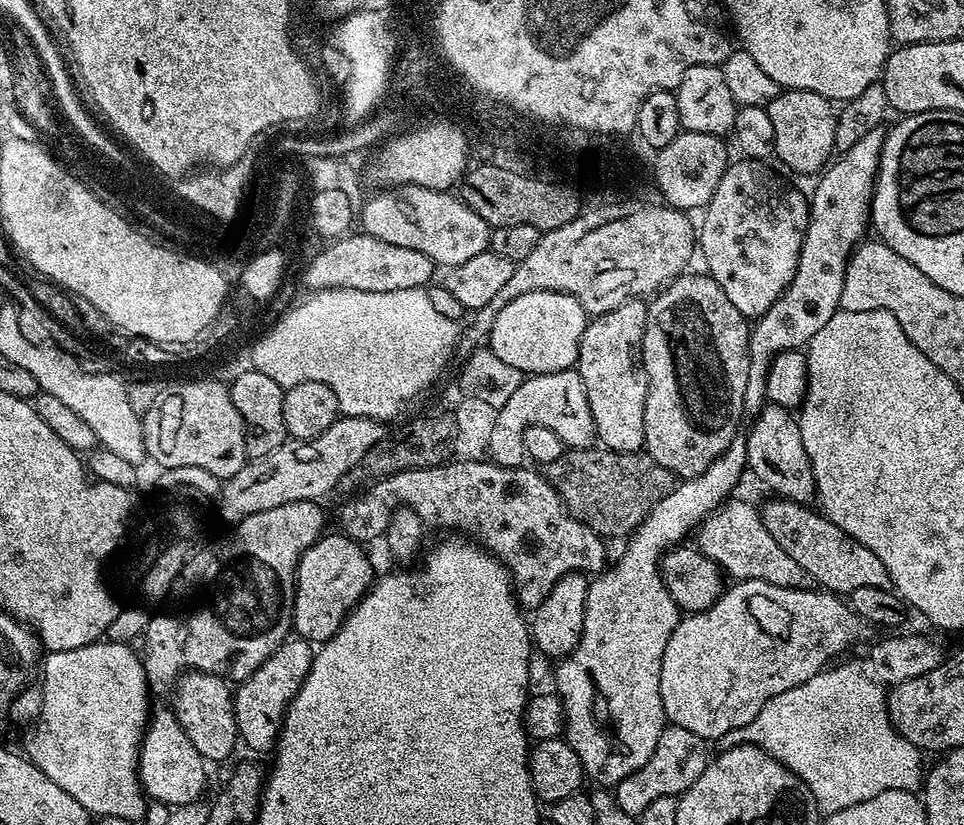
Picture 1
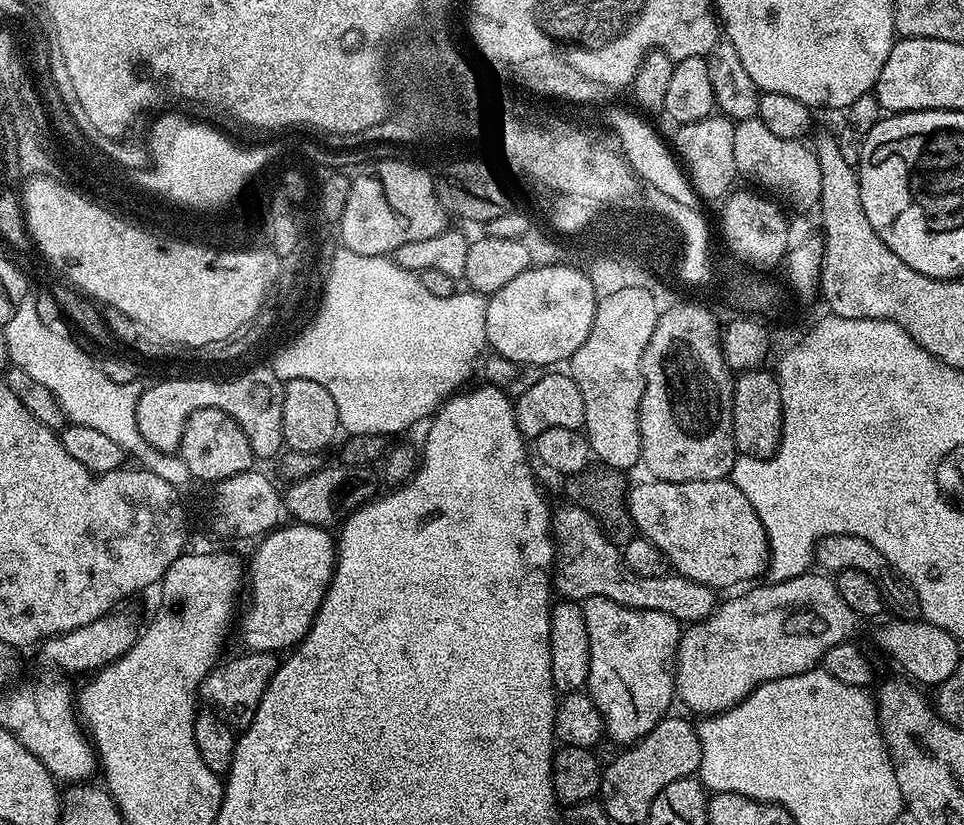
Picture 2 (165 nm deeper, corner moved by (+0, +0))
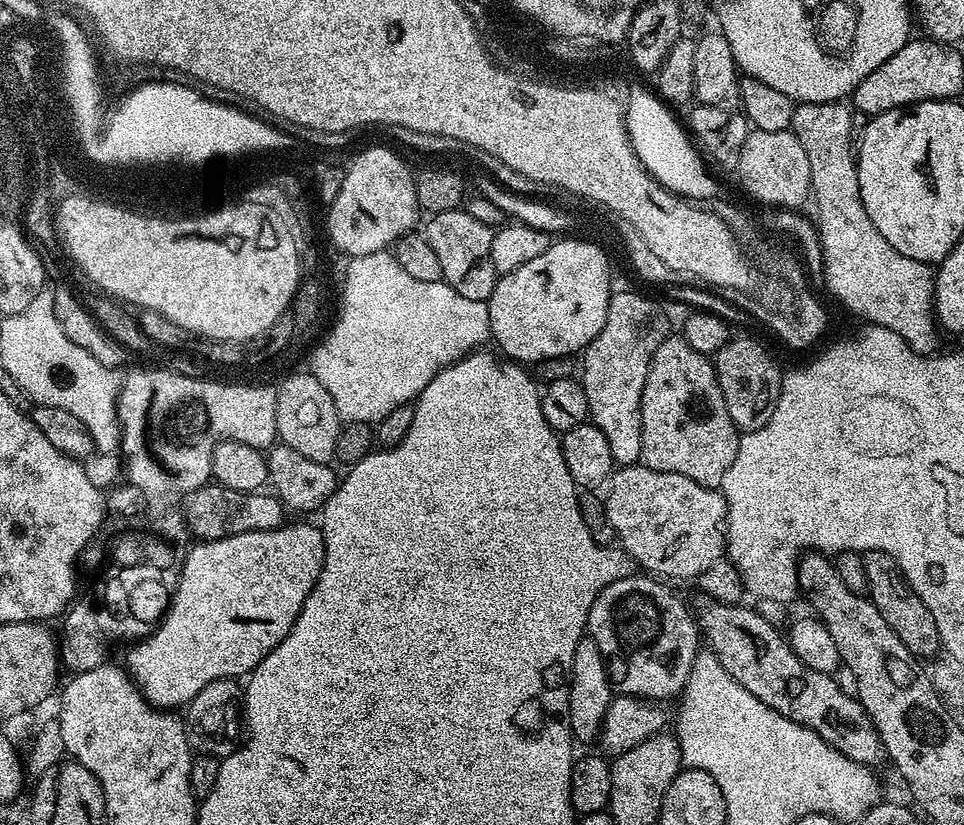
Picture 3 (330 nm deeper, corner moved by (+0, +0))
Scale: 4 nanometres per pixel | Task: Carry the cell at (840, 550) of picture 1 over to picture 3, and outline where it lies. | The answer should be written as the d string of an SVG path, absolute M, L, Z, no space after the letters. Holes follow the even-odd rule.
M870 550L863 553L863 557L868 579L868 592L878 614L882 614L882 618L886 618L886 622L894 630L894 634L898 634L902 646L906 646L906 650L911 656L925 658L924 656L933 655L932 657L935 657L937 655L935 652L939 653L942 645L938 626L934 626L934 614L930 614L930 610L926 610L926 602L922 602L922 598L918 598L918 594L904 577L904 572L898 566L898 562L894 562L894 558L890 558L890 554L886 554L882 550Z

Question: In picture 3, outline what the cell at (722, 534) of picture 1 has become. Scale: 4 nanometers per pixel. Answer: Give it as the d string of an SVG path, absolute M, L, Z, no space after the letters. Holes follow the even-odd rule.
M640 462L617 467L610 477L610 483L607 485L606 491L608 491L608 496L606 495L606 499L604 500L604 511L608 513L608 524L614 526L619 547L623 549L623 551L629 552L633 560L636 561L637 565L639 565L645 573L655 574L660 578L673 576L676 580L688 580L691 576L692 579L698 578L705 570L710 566L714 566L725 555L728 542L728 504L724 500L723 491L702 486L682 474L659 472L653 468L646 468L643 463Z

